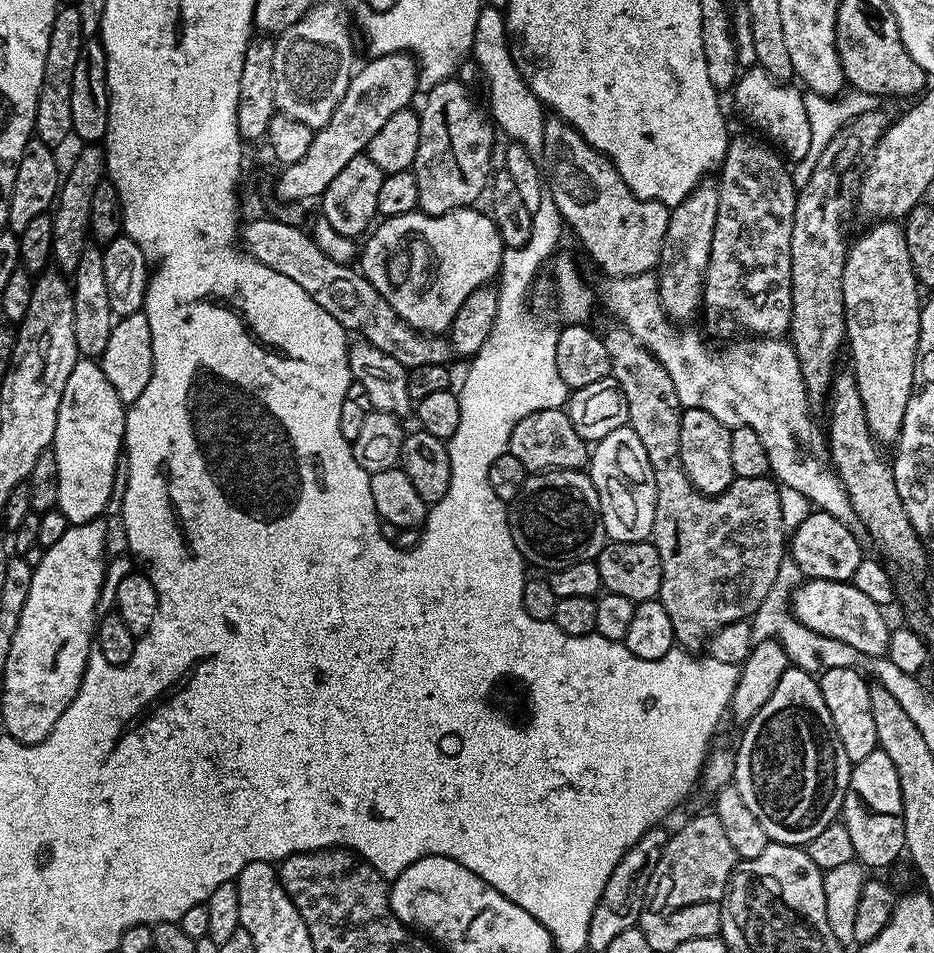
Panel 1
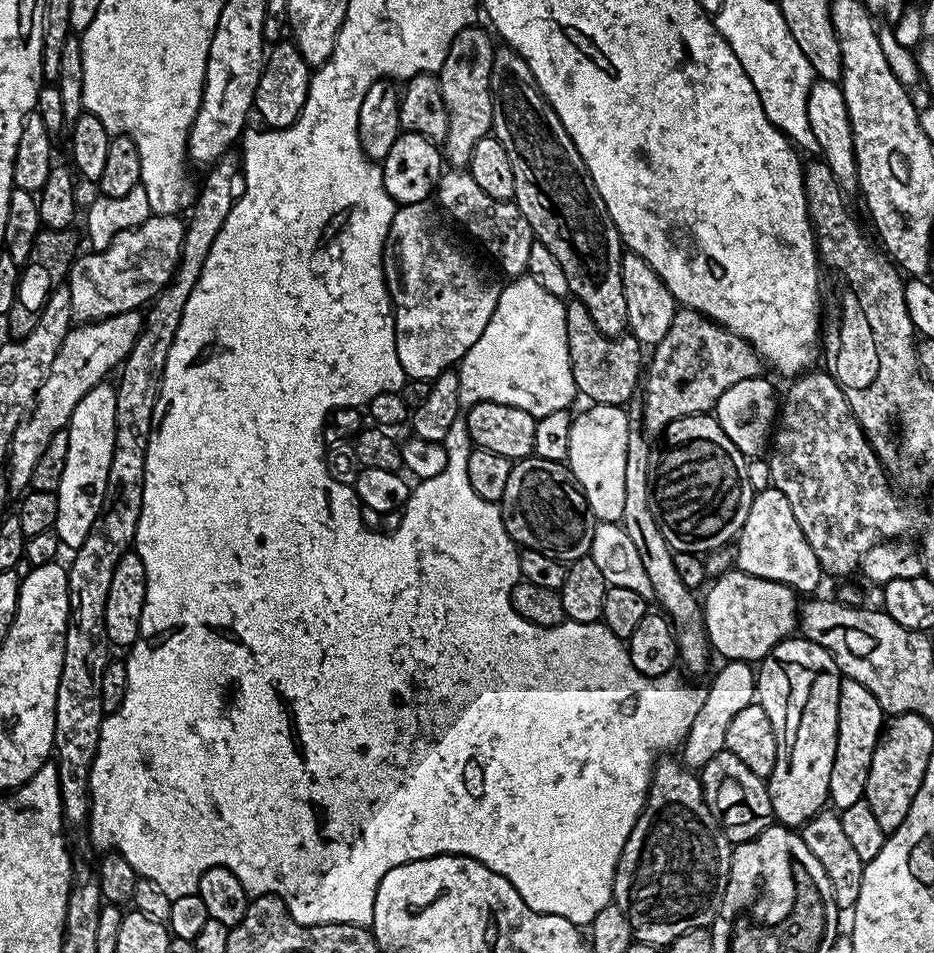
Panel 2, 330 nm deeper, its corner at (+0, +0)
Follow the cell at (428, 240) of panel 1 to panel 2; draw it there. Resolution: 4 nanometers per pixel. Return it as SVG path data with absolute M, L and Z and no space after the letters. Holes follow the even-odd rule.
M428 200L414 202L413 204L401 204L394 214L394 222L390 222L390 230L384 243L384 280L388 284L388 293L392 296L392 310L396 318L398 362L402 362L402 370L408 380L433 381L438 374L455 369L470 350L470 346L474 346L474 342L478 342L478 338L482 338L482 330L486 330L486 322L490 322L500 297L501 285L496 284L495 278L456 241L455 234L444 225L443 219L445 220L445 217L442 215L441 209Z

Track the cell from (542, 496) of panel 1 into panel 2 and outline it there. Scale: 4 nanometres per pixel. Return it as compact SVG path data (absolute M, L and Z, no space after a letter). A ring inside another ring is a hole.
M535 454L525 460L515 461L510 470L510 479L506 482L506 494L502 494L499 506L506 530L512 541L520 548L539 550L541 554L565 562L589 555L597 519L593 516L586 498L580 493L567 463L550 462Z

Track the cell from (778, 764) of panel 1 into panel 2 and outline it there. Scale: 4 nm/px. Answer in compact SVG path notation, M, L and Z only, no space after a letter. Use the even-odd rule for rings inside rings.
M803 638L783 640L759 661L756 700L766 710L778 742L778 758L766 783L772 815L785 828L799 829L829 803L841 679L840 667L828 651Z

